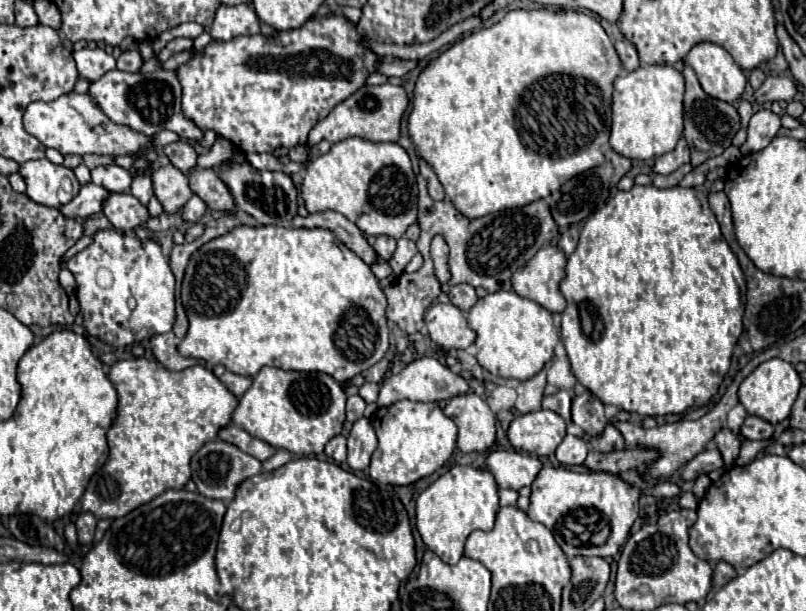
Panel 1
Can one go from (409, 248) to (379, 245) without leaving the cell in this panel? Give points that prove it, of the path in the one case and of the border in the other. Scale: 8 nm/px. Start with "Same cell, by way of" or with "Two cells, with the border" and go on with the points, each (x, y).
Two cells, with the border (386, 261), (389, 260), (391, 258), (391, 255), (393, 255), (393, 253), (396, 251), (397, 240)

